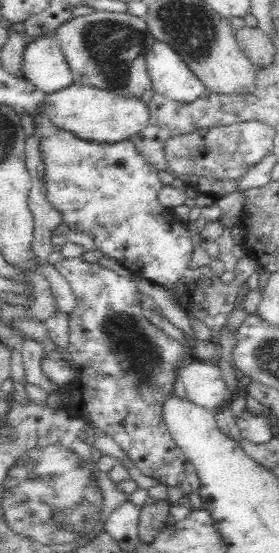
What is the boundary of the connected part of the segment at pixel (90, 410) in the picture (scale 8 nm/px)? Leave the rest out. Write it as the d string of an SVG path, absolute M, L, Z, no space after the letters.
M81 256L63 259L55 268L69 282L77 303L69 313L68 351L75 378L65 384L71 394L71 403L63 405L71 417L81 418L94 429L115 440L115 443L134 461L145 474L167 487L179 485L183 494L199 492L200 479L195 466L189 463L183 450L175 443L163 419L163 406L169 397L175 395L175 375L197 357L188 346L167 336L161 328L155 328L143 315L141 306L143 294L132 279L120 276L114 270L102 268L97 263L86 262Z

